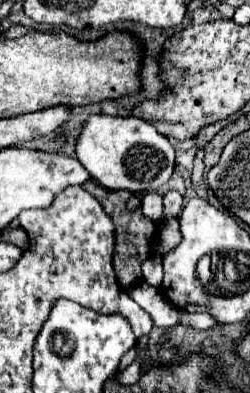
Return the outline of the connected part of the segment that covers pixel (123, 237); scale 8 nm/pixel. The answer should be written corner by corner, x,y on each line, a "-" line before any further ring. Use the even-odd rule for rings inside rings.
88,180
82,186
86,192
90,192
92,196
98,198
98,202
104,206
106,214
112,218
114,226
116,226
116,252
114,252
114,270
116,270
116,278
118,284
122,286
122,290
128,290
132,284
142,280
142,262
154,256
156,250
156,238
158,238
158,224
154,220
150,220
148,216
142,214
142,208
138,206
136,210
128,210
126,204
132,196
142,198
142,194
134,194
128,190
116,190
116,192
108,192
106,188
98,186
94,180
-
150,244
150,248
148,248

